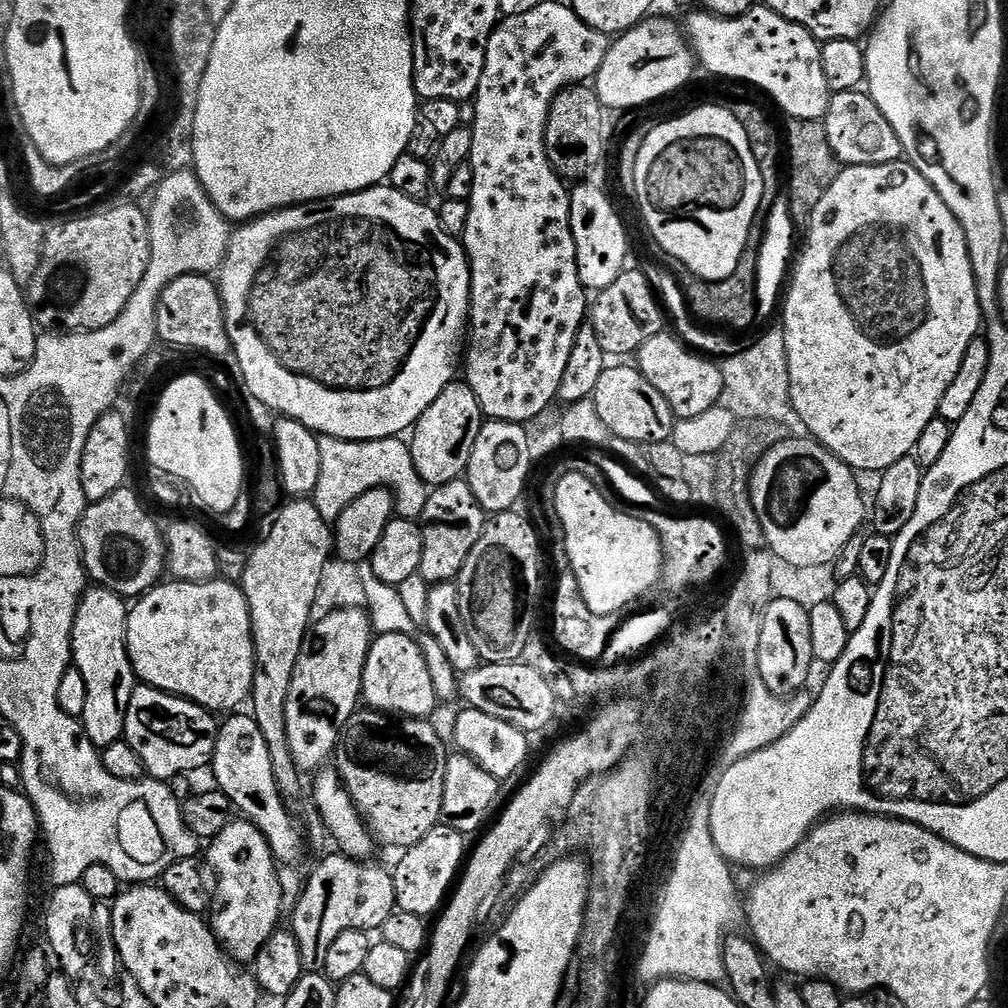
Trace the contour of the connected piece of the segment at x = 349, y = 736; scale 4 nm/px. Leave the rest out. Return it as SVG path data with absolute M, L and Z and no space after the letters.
M357 710L340 729L334 753L334 764L340 779L375 839L392 848L413 848L422 842L422 838L426 838L426 834L430 834L430 830L437 828L442 820L442 790L446 786L446 762L450 749L444 745L439 730L432 722L428 718L401 718L375 710Z

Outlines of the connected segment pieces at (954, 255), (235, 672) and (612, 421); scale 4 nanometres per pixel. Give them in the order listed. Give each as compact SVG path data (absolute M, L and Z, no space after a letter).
M904 158L878 166L841 167L830 190L822 194L822 202L818 202L814 214L809 218L806 231L808 237L804 240L804 253L801 254L800 261L799 256L795 261L794 271L782 300L790 408L795 419L800 419L808 427L807 435L833 452L842 463L860 474L879 474L915 449L918 438L922 438L922 430L926 430L931 420L937 419L942 394L946 394L946 386L954 382L954 374L958 374L958 366L962 366L962 354L966 354L966 346L970 346L970 342L981 335L982 313L978 290L974 286L974 270L970 270L970 250L966 250L966 234L962 234L958 218L954 218L950 206L942 202L938 190L934 190L934 186L926 182L923 174Z
M223 578L206 582L169 579L157 584L131 605L128 614L128 657L137 681L149 688L201 704L213 714L228 714L239 709L236 707L251 697L256 665L252 619L243 587Z
M636 366L605 367L602 378L598 378L598 386L594 390L592 400L596 403L600 421L618 438L626 438L639 444L653 444L672 439L674 415L671 407Z

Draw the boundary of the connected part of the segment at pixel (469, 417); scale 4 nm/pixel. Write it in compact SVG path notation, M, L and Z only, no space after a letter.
M466 382L448 384L446 390L442 390L442 394L438 394L438 398L422 413L410 432L410 437L412 436L410 447L414 466L420 477L424 479L425 484L439 486L451 480L459 480L467 473L470 454L474 454L474 442L478 442L481 423L480 403L474 390Z

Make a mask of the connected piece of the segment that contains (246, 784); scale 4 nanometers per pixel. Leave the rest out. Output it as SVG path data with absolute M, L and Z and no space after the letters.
M240 714L229 715L225 719L229 720L225 724L223 721L216 733L216 749L210 765L210 772L216 775L215 787L228 797L229 805L235 811L237 808L240 811L237 813L241 817L251 820L254 826L258 826L258 830L262 830L276 861L281 865L296 864L304 856L304 836L296 829L297 817L284 805L284 799L278 790L278 782L274 782L274 766L270 766L270 749L266 746L266 738L262 738L262 730L258 730L258 722L253 720L251 715L236 715Z

